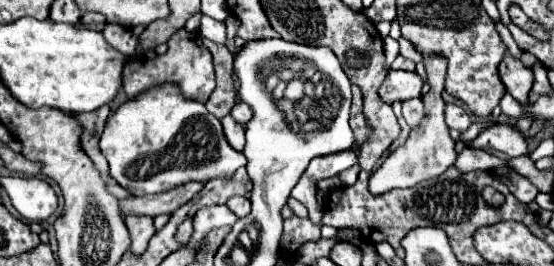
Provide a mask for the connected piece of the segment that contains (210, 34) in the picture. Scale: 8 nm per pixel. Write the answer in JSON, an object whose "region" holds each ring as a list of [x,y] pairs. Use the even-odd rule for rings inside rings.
{"region":[[[202,16],[202,18],[200,18],[200,36],[208,38],[208,40],[212,40],[212,42],[224,44],[224,42],[226,42],[226,24],[216,22],[216,20],[210,18],[210,16]]]}

